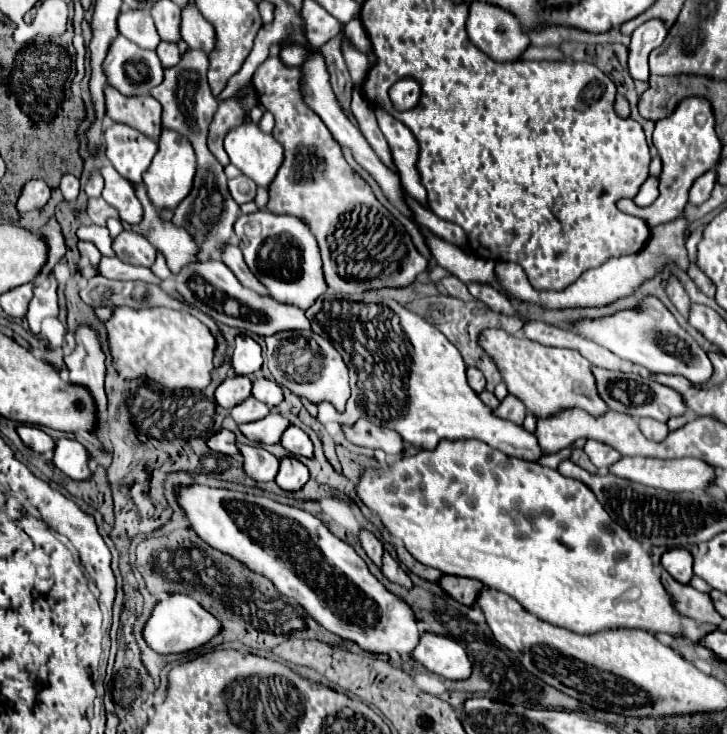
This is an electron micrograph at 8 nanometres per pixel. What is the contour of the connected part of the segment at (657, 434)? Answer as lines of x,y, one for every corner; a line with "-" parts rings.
641,418
639,420
639,428
641,432
649,438
649,440
655,440
655,442
661,442
669,430
667,430
667,424
659,422
659,420
653,420
653,418

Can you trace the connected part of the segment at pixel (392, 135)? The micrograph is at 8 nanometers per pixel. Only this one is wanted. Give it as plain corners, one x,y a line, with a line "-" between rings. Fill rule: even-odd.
375,110
375,116
377,116
377,122
379,122
379,128
381,128
383,136
389,142
389,148
391,148
391,154
393,154
393,162
399,168
401,184
405,186
405,190
415,200
419,200
423,206
427,206
427,200
425,200
427,194
425,194
425,188
423,188
421,178
417,174
419,170
415,166
417,156
419,156
419,144
417,144
415,136
411,134
411,130
403,122
395,120
387,112

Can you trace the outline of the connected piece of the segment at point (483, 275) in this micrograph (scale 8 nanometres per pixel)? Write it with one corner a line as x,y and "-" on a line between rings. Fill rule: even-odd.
421,228
421,232
427,238
427,246
429,246
431,254
435,256
437,264
447,268
449,272
453,272
461,282
465,282
465,284
469,284
473,280
487,282
487,284
493,284
497,290
501,290
501,286
495,278
495,272
493,272
493,268
495,268
493,260
483,260
473,254
465,254
457,246
431,234
427,228

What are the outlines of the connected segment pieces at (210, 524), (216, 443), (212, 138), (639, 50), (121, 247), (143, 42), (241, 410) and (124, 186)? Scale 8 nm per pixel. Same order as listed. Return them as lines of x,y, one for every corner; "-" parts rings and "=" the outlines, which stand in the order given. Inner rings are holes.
201,484
179,486
175,490
175,498
177,498
179,508
185,512
187,520
189,520
189,528
195,530
203,542
237,558
239,562
247,564
253,572
267,576
281,594
295,598
307,610
307,614
311,614
311,618
315,618
329,632
333,632
345,640
353,640
363,650
373,652
373,654
389,654
389,652
411,654
415,650
413,658
417,662
421,662
429,672
449,678
449,680
467,680
471,676
471,662
469,662
465,650
457,642
453,642
445,636
431,634
431,632
423,634
421,642
419,642
417,618
415,618
415,612
411,610
411,606
407,606
399,596
389,592
369,572
365,560
349,544
345,544
343,540
333,536
325,528
325,524
319,518
315,518
313,514
309,514
309,512
297,514
297,510
301,510
301,508
285,506
285,504
279,504
279,502
263,498
263,496
253,496
253,494
227,490
227,488
209,488
209,486
201,486
=
219,430
217,434
213,434
209,440
207,440
207,446
215,452
221,452
221,454
227,454
227,456
237,456
239,450
237,450
237,444
235,444
235,434
229,432
229,430
=
249,92
239,98
231,96
231,98
219,102
219,110
215,112
213,122
209,126
209,148
223,166
229,164
229,156
223,148
223,138
225,138
227,130
233,130
235,126
239,126
239,122
245,122
245,114
255,104
257,104
255,92
=
649,20
633,32
631,46
629,46
629,74
635,80
641,80
641,82
649,80
647,56
653,48
657,48
665,40
665,36
667,36
667,30
661,20
=
123,230
113,240
113,250
121,262
129,262
135,266
151,266
155,262
155,248
143,236
135,232
=
127,10
123,14
119,14
119,32
129,38
131,42
135,42
139,48
147,48
147,50
155,50
159,40
157,28
153,24
153,18
149,12
143,10
=
253,396
237,404
230,414
237,424
249,423
264,418
269,413
269,408
263,402
255,400
=
103,166
101,174
105,178
105,190
103,198
109,202
113,208
117,208
119,216
127,224
135,224
143,220
143,206
135,196
135,190
131,182
127,182
113,166

